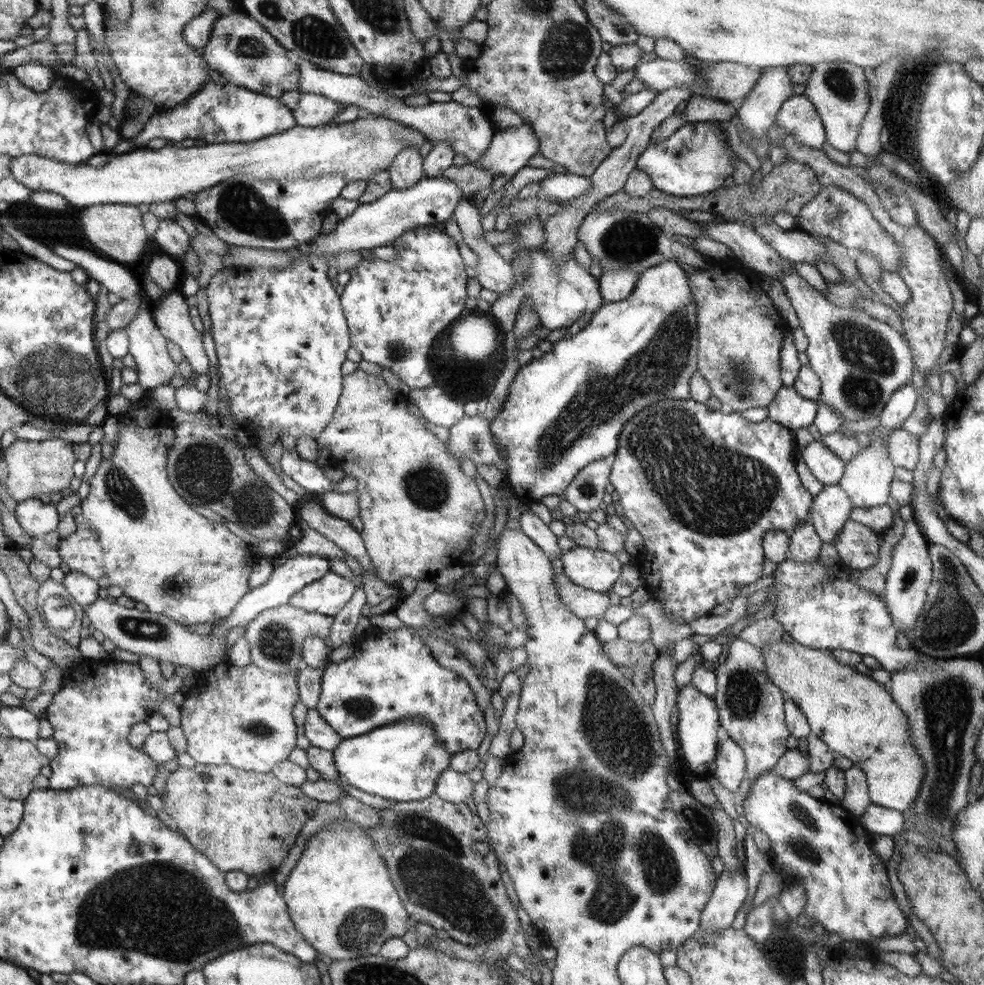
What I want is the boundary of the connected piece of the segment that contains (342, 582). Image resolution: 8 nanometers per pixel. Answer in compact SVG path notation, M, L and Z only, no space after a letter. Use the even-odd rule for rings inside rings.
M330 570L320 580L308 583L302 590L296 591L289 603L310 612L334 616L350 602L354 590L354 581L346 580Z

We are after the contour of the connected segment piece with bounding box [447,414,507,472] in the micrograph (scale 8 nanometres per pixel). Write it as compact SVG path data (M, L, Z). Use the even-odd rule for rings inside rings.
M480 414L464 415L454 426L449 428L448 450L456 458L472 460L474 464L495 464L502 472L507 466L492 442L489 422Z

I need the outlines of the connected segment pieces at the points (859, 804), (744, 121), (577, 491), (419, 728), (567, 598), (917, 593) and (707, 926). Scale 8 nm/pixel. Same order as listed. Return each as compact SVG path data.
M853 766L844 772L845 795L841 806L856 815L861 815L871 803L867 786L867 777L860 768Z
M788 67L763 69L752 90L739 103L741 125L759 141L766 141L767 130L776 122L782 104L795 94L794 85Z
M612 459L593 460L580 468L566 487L564 498L577 510L592 512L600 509L600 503L609 483Z
M420 719L384 725L359 737L342 739L333 754L345 783L396 802L430 797L438 787L443 771L451 765L452 755L439 743L434 727Z
M560 570L555 572L555 583L560 600L583 621L586 618L602 619L610 604L607 593L599 593L574 584Z
M915 519L903 520L904 533L902 538L895 545L892 550L892 563L888 575L886 576L885 588L883 591L883 600L886 608L892 617L892 622L899 633L904 633L907 628L914 629L917 625L918 615L923 611L925 602L928 596L928 587L931 583L931 576L933 573L933 564L928 552L930 542L923 537L923 534L918 529Z
M724 869L717 877L711 897L702 910L700 929L715 931L732 927L736 914L744 907L748 881L742 871Z

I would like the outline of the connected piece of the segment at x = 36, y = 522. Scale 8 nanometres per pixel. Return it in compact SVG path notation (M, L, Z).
M39 498L19 502L14 516L18 519L17 523L20 524L22 530L40 539L44 539L45 534L57 530L60 522L56 504L44 503Z

